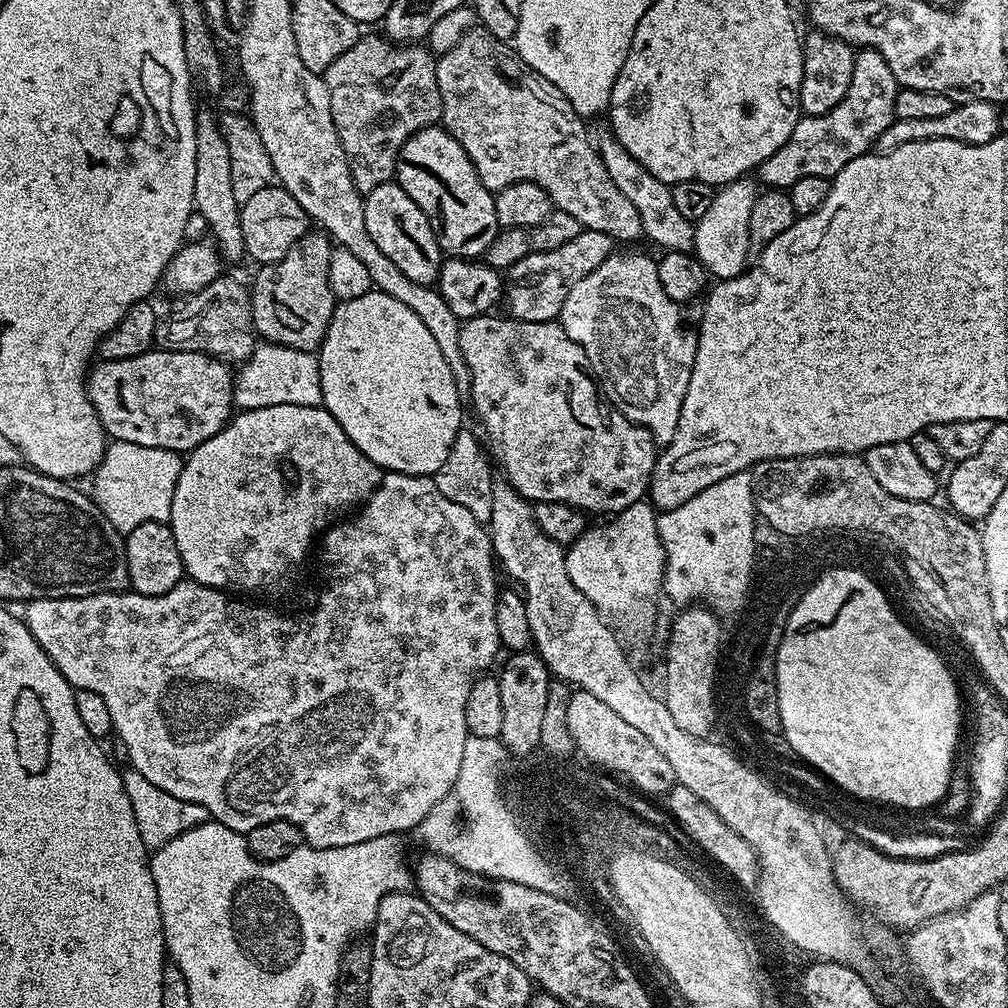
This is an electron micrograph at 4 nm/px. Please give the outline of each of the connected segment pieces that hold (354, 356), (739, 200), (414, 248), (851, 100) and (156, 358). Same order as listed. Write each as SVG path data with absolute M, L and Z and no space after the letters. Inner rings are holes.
M373 290L362 294L362 298L350 298L337 303L334 314L330 318L330 326L326 330L326 338L320 344L318 349L318 359L320 361L320 382L322 384L322 398L324 399L323 408L330 413L346 430L350 442L370 458L384 472L401 472L411 476L431 476L435 477L436 472L446 462L446 454L450 454L450 446L454 438L459 434L462 427L460 421L460 392L456 389L458 377L451 373L451 363L445 352L438 348L433 335L426 330L425 323L418 318L418 314L410 310L403 302L398 302L390 294Z
M741 178L731 180L717 191L714 202L710 202L706 214L695 221L693 234L694 255L700 267L717 281L741 276L749 263L748 243L750 242L750 213L758 195L755 179ZM753 180L753 181L752 181ZM745 263L745 264L744 264Z
M395 182L374 186L374 190L370 190L364 196L364 217L366 218L366 230L370 230L370 238L374 238L374 246L378 246L379 250L382 250L382 253L386 254L394 265L402 270L403 274L413 279L414 282L435 285L436 279L440 276L442 263L440 243L436 241L436 235L430 226L428 216L422 214L418 202L414 202L414 198L406 194L406 190L402 190Z
M862 48L854 58L854 74L850 74L850 90L834 110L821 116L801 115L794 126L790 138L758 169L758 180L761 185L772 190L786 190L798 182L798 178L836 175L854 158L873 151L878 134L891 126L896 119L894 102L898 85L886 58L873 48Z
M153 350L138 358L97 363L86 376L88 401L92 403L96 417L112 440L134 442L134 446L154 446L181 454L191 452L206 442L206 438L214 438L214 434L218 434L218 430L228 423L234 412L233 387L233 369L224 361L204 356L200 352Z

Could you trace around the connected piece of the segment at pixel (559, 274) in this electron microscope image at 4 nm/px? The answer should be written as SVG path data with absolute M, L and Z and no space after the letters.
M582 230L578 238L574 238L574 242L566 242L566 246L558 246L556 250L546 250L542 254L529 254L527 258L514 262L514 266L507 268L502 276L502 304L503 307L508 307L507 315L513 320L526 322L556 320L566 302L566 294L570 294L570 290L574 290L574 286L582 282L586 274L596 270L613 251L614 242L609 236L601 232Z

